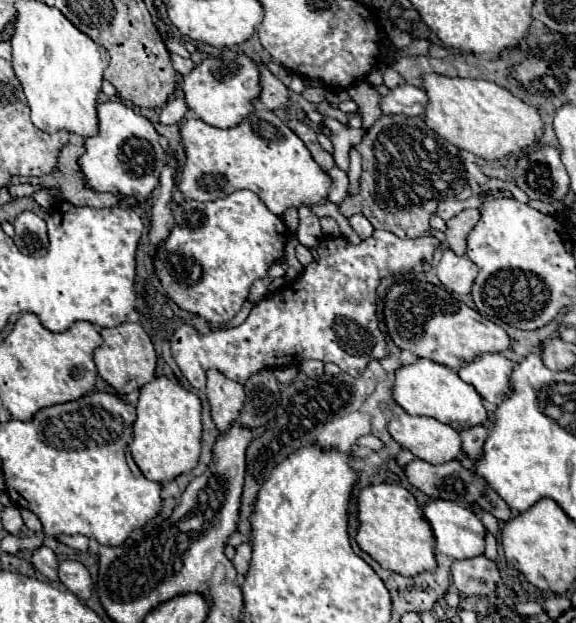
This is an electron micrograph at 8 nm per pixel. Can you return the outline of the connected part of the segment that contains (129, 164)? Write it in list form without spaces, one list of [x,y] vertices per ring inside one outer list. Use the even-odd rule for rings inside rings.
[[[103,102],[97,112],[99,134],[85,140],[85,154],[79,158],[87,186],[97,192],[127,194],[145,202],[159,184],[159,174],[165,164],[165,150],[159,144],[161,136],[145,116],[135,114],[133,108],[121,102]]]

